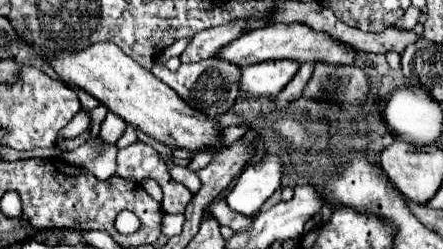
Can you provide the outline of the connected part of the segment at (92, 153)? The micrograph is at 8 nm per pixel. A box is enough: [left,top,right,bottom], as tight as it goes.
[59,136,115,180]

